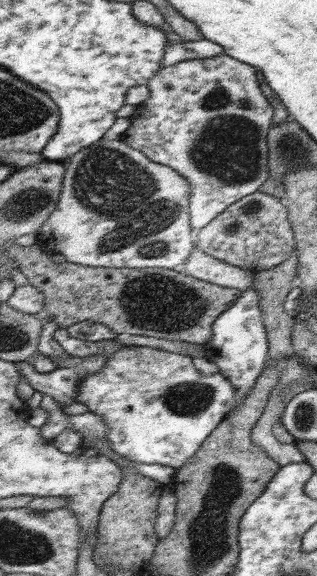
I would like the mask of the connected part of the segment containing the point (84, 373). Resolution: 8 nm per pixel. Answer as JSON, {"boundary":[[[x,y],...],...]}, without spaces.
{"boundary":[[[102,351],[102,353],[94,353],[94,355],[82,358],[79,364],[71,368],[56,368],[49,374],[38,373],[33,365],[25,361],[18,363],[17,367],[34,390],[52,396],[63,410],[66,406],[76,402],[80,382],[88,376],[96,375],[107,364],[108,358]]]}

